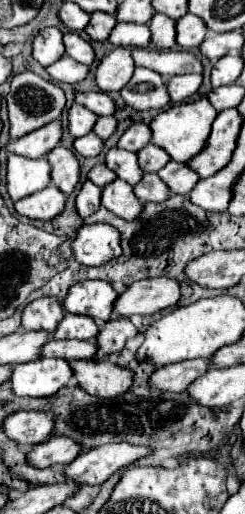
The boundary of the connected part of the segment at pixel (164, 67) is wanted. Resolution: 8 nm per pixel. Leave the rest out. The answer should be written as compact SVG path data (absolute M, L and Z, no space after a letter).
M135 48L133 50L133 60L135 60L135 66L155 70L163 78L173 78L177 74L203 72L201 60L187 50L161 50L159 52L159 50Z

